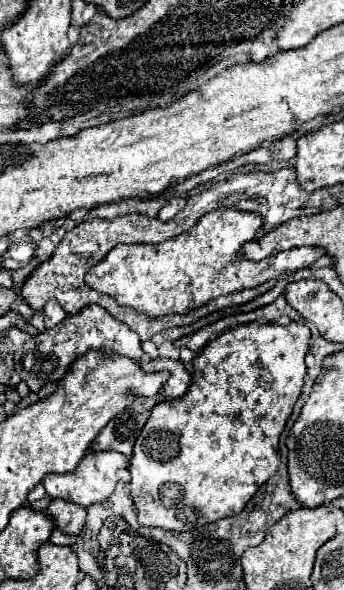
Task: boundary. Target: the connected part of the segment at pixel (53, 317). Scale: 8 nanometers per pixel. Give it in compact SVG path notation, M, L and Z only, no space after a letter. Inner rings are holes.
M47 302L45 308L43 308L43 312L45 312L45 328L47 330L59 326L67 318L67 312L57 302Z

